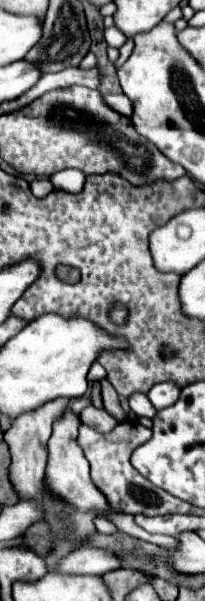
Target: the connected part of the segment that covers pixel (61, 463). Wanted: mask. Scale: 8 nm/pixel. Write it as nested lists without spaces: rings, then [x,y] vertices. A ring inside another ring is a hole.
[[[67,407],[63,411],[63,415],[59,419],[55,419],[53,423],[53,435],[49,439],[49,463],[47,463],[47,487],[51,489],[51,493],[55,493],[59,499],[63,501],[71,501],[71,505],[89,511],[89,509],[99,509],[99,511],[111,511],[111,507],[107,507],[107,501],[103,497],[103,493],[99,493],[99,489],[93,485],[91,477],[89,477],[89,461],[83,455],[83,449],[77,445],[77,431],[81,427],[81,419],[77,413],[71,411],[71,407]]]

